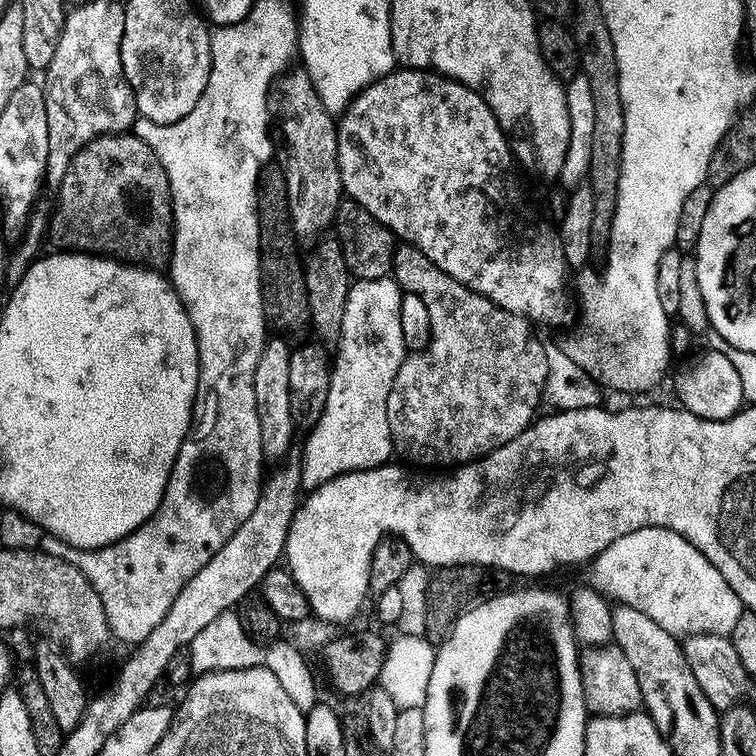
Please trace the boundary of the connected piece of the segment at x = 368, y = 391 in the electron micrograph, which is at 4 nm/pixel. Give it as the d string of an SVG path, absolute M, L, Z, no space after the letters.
M392 276L386 279L359 280L355 281L352 285L346 302L344 321L342 323L341 340L336 345L338 358L336 354L336 359L332 368L332 384L328 402L325 410L321 414L320 420L309 433L309 436L313 440L326 440L326 442L328 442L328 454L326 454L326 452L320 452L320 450L318 450L318 452L314 452L314 456L318 456L318 458L320 458L320 460L316 460L316 462L314 462L314 478L316 478L316 480L320 480L320 478L322 478L324 483L326 483L344 474L383 468L391 461L389 460L391 456L395 455L396 451L395 444L393 442L393 432L390 430L389 420L389 398L392 392L392 374L399 372L410 355L410 351L408 350L404 340L404 331L402 329L402 306L404 297L405 295L403 288L399 283L397 283L395 277Z

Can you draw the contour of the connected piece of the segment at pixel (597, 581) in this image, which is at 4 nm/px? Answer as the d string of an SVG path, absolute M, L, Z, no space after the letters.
M643 528L618 538L618 542L605 550L590 564L591 587L605 597L620 600L623 607L641 611L653 619L662 630L677 638L696 635L718 635L731 637L746 613L746 609L732 587L722 577L718 568L711 564L700 551L677 532L665 528Z

